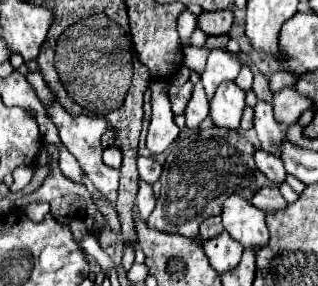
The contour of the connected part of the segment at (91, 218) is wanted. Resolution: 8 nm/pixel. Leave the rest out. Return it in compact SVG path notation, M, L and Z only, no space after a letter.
M46 144L44 148L48 150L48 156L54 160L54 162L50 164L52 174L46 178L46 182L42 184L40 190L36 190L34 194L30 194L28 198L18 200L18 208L24 208L26 204L30 204L30 202L34 202L34 200L44 200L44 202L50 204L50 214L52 214L58 222L70 226L70 230L72 230L76 242L80 242L84 234L100 234L104 216L102 216L100 210L96 208L96 204L94 204L90 192L86 190L84 184L76 184L76 182L72 182L70 178L66 178L66 176L60 172L60 168L58 168L58 150L56 150L56 146L48 146L48 144Z

